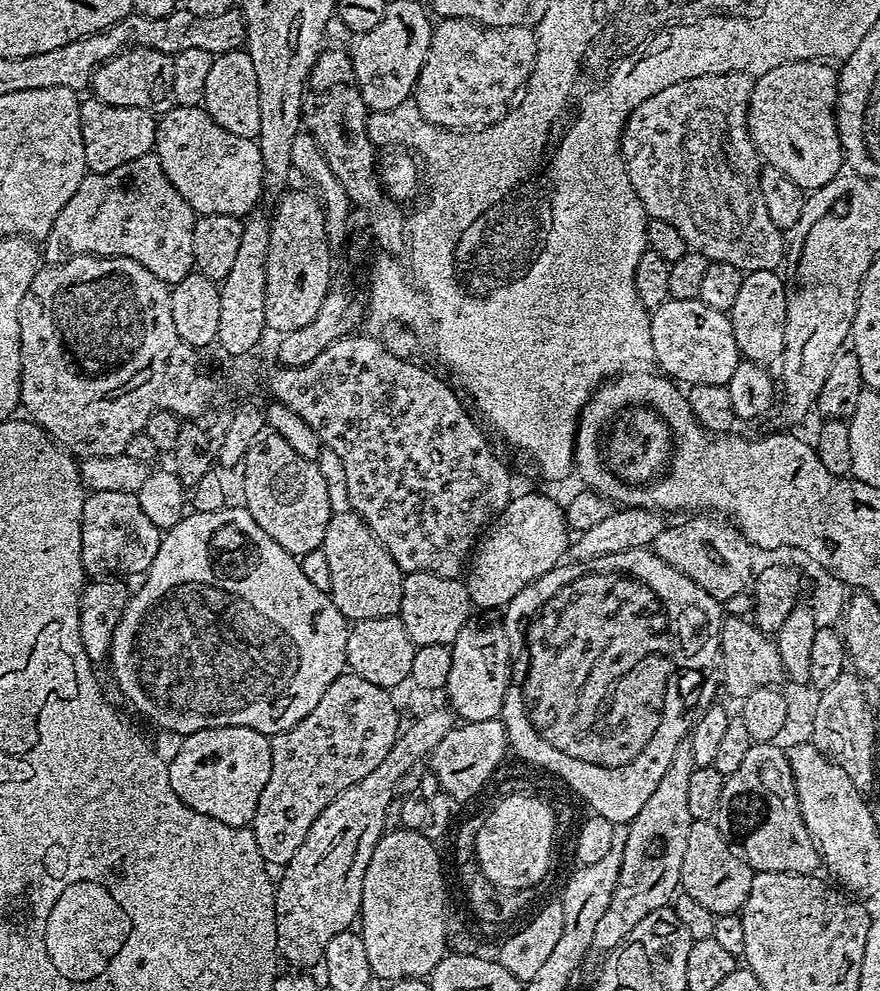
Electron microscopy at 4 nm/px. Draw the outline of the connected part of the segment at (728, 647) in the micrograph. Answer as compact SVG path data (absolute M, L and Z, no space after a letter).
M742 616L723 617L720 625L719 660L719 683L723 691L725 688L736 702L744 701L750 694L754 694L754 690L771 688L779 685L781 683L779 680L785 679L782 658L778 654L775 639L761 628L757 628L751 619Z

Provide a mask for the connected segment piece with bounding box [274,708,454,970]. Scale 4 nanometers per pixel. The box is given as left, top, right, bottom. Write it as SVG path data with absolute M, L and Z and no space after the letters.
M442 708L442 710L432 710L422 715L418 720L414 721L409 727L408 725L401 731L400 736L390 750L390 754L382 762L382 766L377 766L375 770L370 770L370 774L366 774L366 778L362 778L362 782L358 782L354 786L350 786L346 790L342 790L342 794L338 794L338 798L334 798L334 802L330 802L330 806L326 806L326 810L322 810L322 814L318 814L318 818L314 818L314 826L310 826L310 834L306 834L306 842L302 842L302 846L298 846L298 854L294 854L294 858L290 858L288 864L283 865L284 872L275 881L274 887L276 890L276 951L281 961L289 960L293 964L293 969L296 970L312 970L312 968L321 963L324 958L326 945L330 942L330 938L334 938L334 934L342 934L349 931L357 923L360 915L360 907L362 906L362 882L366 878L366 866L370 866L370 858L374 854L374 846L378 846L380 837L386 831L384 823L388 820L388 811L392 808L392 799L396 796L396 787L400 784L400 779L419 762L420 759L431 757L432 751L435 750L438 743L442 742L442 738L449 733L449 730L454 727L454 716L451 711Z

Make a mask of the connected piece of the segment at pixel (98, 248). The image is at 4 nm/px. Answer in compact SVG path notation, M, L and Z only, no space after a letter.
M149 154L142 158L134 158L134 162L126 162L126 166L118 166L118 170L86 174L82 178L78 190L74 190L74 198L70 198L70 202L66 202L66 206L62 206L58 218L54 218L54 226L50 226L50 234L45 236L42 241L42 256L48 264L64 264L75 256L121 256L122 258L130 258L134 262L146 266L146 270L150 270L150 274L157 276L163 284L171 286L182 282L182 278L186 278L194 270L196 259L192 253L192 243L194 242L196 217L197 213L192 211L192 207L188 205L186 198L182 198L182 194L178 194L178 190L174 190L174 182L170 182L170 178L166 178L166 170L162 170L160 159L154 154Z

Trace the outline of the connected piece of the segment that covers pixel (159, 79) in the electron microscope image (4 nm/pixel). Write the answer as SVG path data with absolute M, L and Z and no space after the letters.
M129 46L110 58L92 75L90 92L95 99L110 106L134 106L153 114L163 114L173 107L174 66L172 57L158 50Z

